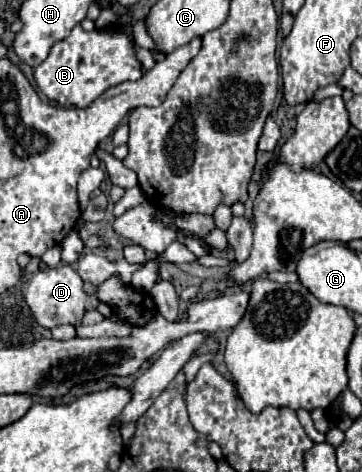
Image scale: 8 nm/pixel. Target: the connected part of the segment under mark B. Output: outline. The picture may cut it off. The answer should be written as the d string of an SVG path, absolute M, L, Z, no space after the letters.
M79 24L71 30L71 34L65 40L57 42L51 48L47 60L33 70L35 82L41 88L41 92L49 100L65 108L87 108L107 88L127 80L139 80L141 74L141 64L135 58L133 44L123 32L115 32L111 28L85 32Z

